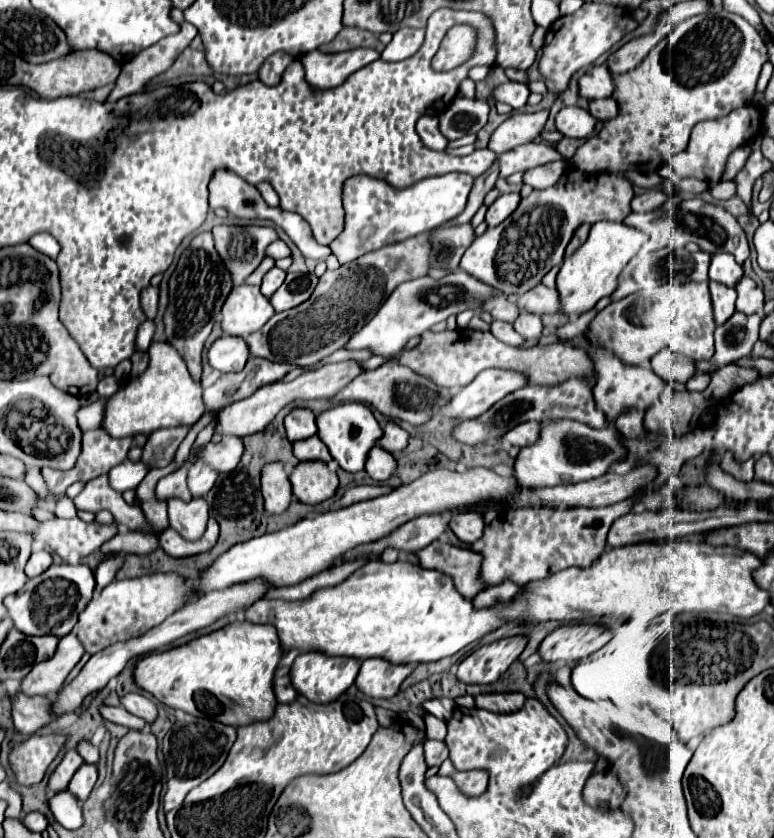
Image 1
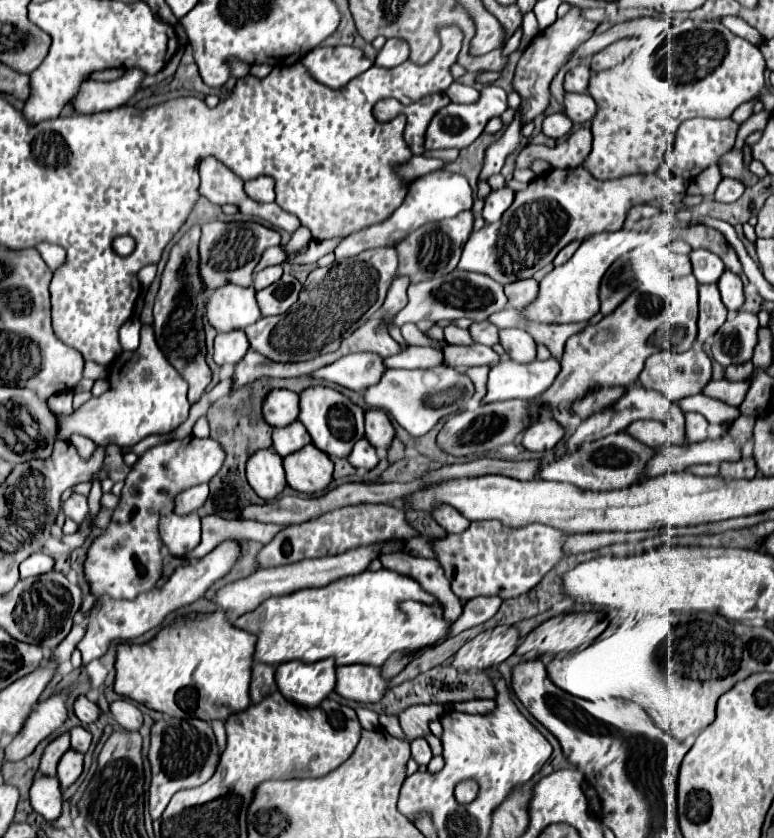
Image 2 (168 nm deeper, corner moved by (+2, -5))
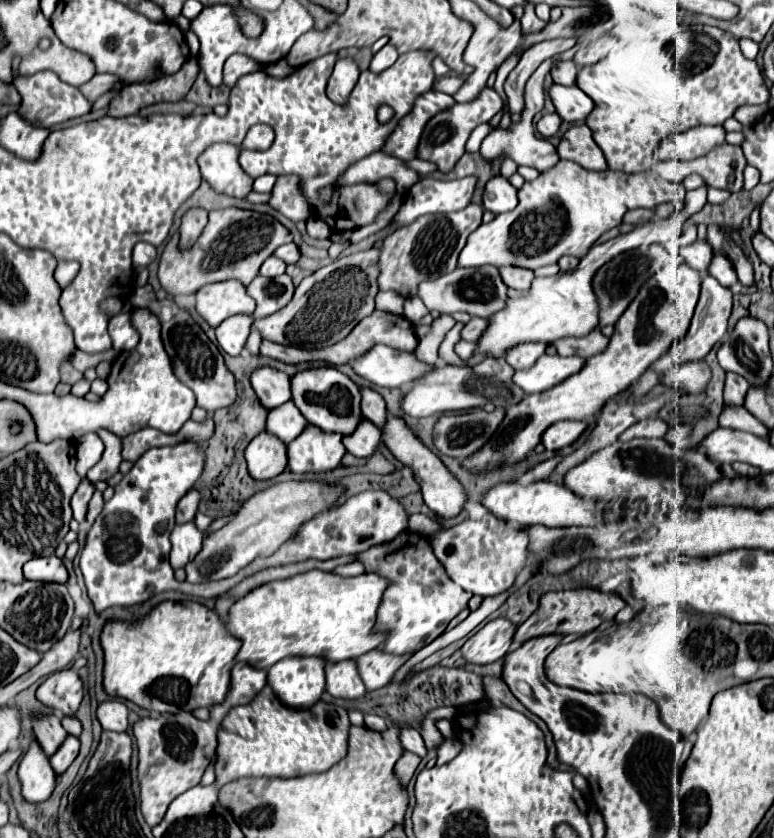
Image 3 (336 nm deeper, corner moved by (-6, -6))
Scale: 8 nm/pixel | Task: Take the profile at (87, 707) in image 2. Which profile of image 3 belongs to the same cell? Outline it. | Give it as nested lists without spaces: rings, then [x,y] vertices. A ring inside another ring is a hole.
[[[72,670],[54,672],[42,680],[36,690],[36,698],[52,710],[74,716],[82,702],[82,680]]]

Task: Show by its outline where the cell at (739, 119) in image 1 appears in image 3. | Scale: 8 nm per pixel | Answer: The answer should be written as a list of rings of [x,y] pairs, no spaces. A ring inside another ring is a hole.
[[[698,126],[682,134],[664,138],[656,148],[658,160],[694,160],[710,152],[710,148],[724,144],[726,130],[722,126]]]

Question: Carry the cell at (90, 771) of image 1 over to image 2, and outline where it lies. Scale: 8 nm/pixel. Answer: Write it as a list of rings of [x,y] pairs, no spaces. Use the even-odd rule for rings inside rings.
[[[68,751],[62,759],[62,763],[58,763],[58,779],[62,789],[68,789],[70,785],[74,785],[78,781],[78,777],[84,771],[84,763],[82,763],[82,753],[76,751]]]

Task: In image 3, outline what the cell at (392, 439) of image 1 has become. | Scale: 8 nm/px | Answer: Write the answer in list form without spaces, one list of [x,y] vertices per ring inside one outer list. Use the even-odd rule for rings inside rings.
[[[360,386],[360,394],[362,394],[362,414],[364,418],[372,420],[378,428],[382,428],[384,420],[386,420],[386,404],[384,398],[366,386]]]

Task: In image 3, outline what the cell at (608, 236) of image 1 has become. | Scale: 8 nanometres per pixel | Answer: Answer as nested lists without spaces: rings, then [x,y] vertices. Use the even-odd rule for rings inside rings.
[[[698,188],[698,190],[688,192],[682,208],[678,212],[674,212],[670,218],[664,218],[664,220],[658,220],[658,222],[646,222],[646,224],[634,228],[628,234],[620,234],[620,236],[616,236],[616,238],[612,238],[612,240],[608,240],[600,246],[592,246],[590,252],[580,260],[576,270],[558,272],[556,276],[550,276],[550,278],[534,278],[532,286],[526,292],[508,288],[506,306],[490,316],[488,326],[478,340],[478,348],[476,348],[474,354],[502,358],[502,356],[506,356],[506,352],[510,348],[514,348],[518,344],[524,344],[524,342],[552,344],[560,338],[568,338],[568,336],[578,338],[578,336],[586,336],[588,332],[592,332],[594,324],[598,324],[596,300],[594,300],[594,292],[590,288],[590,280],[594,276],[594,270],[598,270],[608,260],[612,260],[616,254],[638,248],[642,244],[666,242],[670,238],[678,240],[686,220],[704,206],[704,190],[706,188]]]

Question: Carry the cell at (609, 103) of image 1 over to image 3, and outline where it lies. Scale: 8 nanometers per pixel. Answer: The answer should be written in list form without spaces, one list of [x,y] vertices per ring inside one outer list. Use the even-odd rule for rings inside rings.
[[[552,84],[548,96],[556,108],[556,114],[564,122],[584,122],[594,108],[594,102],[578,86]]]

